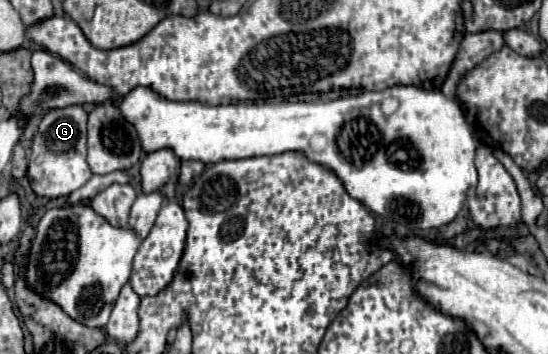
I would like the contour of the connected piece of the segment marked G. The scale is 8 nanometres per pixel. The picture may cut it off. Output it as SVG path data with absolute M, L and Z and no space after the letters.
M67 107L49 111L33 137L33 153L29 159L27 177L31 181L31 189L41 197L65 197L71 191L79 189L83 183L89 181L91 171L85 163L87 157L87 113L83 107Z

